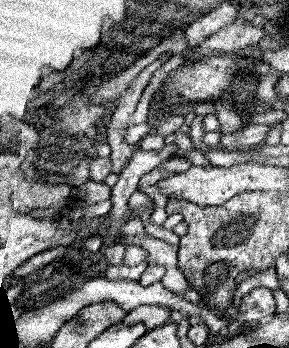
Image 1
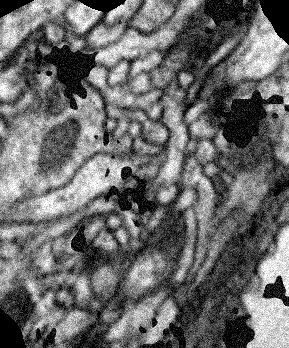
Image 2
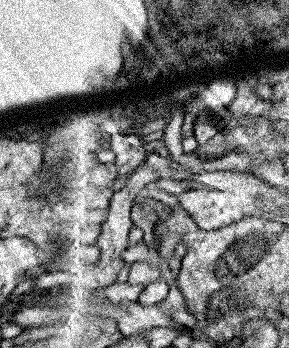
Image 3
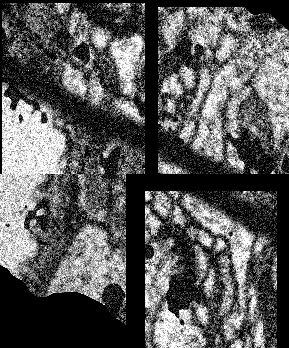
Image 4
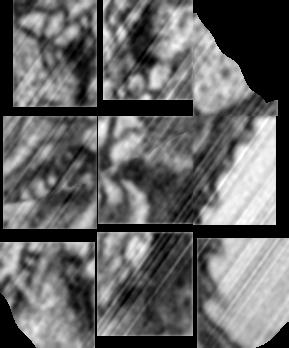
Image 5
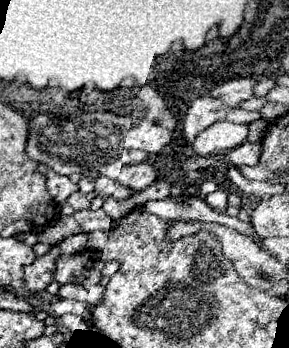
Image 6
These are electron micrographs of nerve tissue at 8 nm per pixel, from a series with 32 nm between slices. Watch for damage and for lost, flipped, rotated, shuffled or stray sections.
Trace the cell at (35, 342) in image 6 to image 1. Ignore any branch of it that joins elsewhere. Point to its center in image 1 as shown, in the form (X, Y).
(114, 341)

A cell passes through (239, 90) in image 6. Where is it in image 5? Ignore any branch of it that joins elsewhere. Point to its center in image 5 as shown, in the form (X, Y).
(136, 250)

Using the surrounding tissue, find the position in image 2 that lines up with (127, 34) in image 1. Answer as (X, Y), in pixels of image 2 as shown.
(232, 286)

